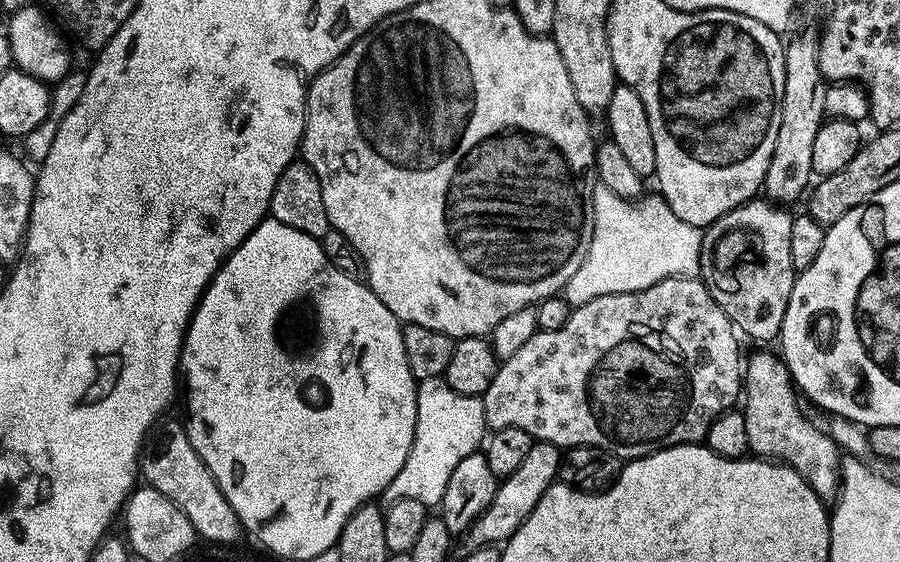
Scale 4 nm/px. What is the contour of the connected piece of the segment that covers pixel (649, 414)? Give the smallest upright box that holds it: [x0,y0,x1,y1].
[484,276,742,461]

